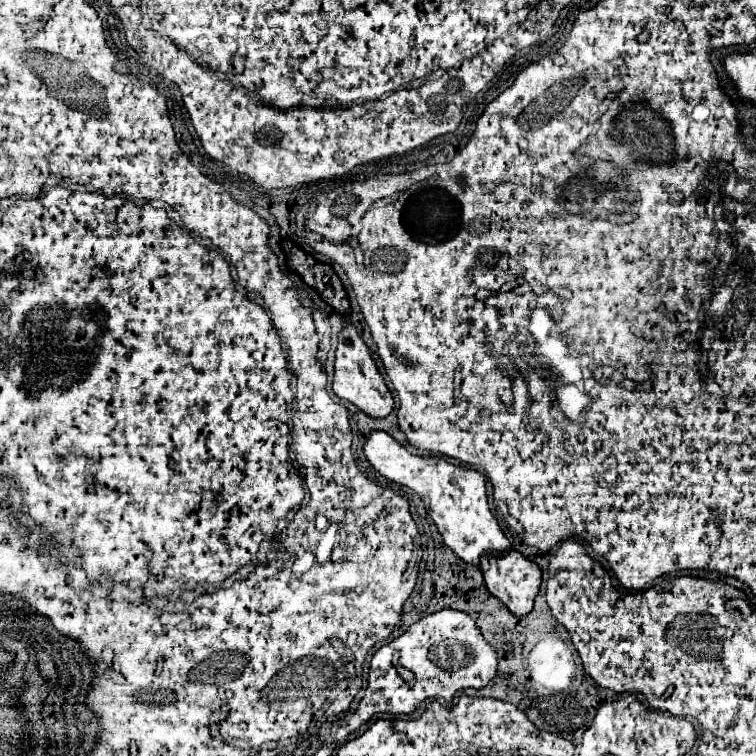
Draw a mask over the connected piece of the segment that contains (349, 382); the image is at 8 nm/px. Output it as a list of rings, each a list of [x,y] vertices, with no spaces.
[[[346,319],[346,327],[340,333],[340,339],[338,339],[332,389],[340,399],[346,399],[346,401],[354,403],[358,409],[362,409],[370,417],[388,417],[394,409],[392,393],[388,391],[382,375],[378,373],[378,367],[376,367],[374,359],[370,357],[368,347],[364,345],[364,341],[360,339],[360,335],[356,333],[354,325],[348,319]]]

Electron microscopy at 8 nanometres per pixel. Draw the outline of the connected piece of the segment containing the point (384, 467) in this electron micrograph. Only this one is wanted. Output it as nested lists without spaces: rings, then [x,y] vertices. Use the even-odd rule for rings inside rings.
[[[374,431],[368,437],[364,451],[380,475],[398,485],[410,487],[422,497],[428,515],[442,533],[446,547],[450,547],[462,561],[480,567],[482,555],[504,555],[510,549],[508,537],[502,533],[496,517],[488,507],[486,481],[480,471],[452,465],[440,457],[414,455],[384,431]]]

